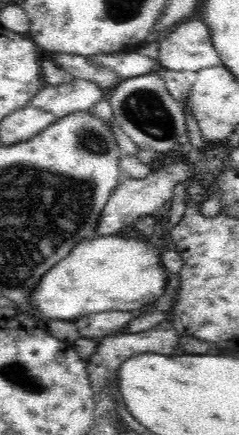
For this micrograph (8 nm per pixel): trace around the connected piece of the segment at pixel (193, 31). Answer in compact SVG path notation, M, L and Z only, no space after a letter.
M197 16L178 23L159 43L160 65L172 71L192 72L220 65L222 60L210 36L208 26Z

